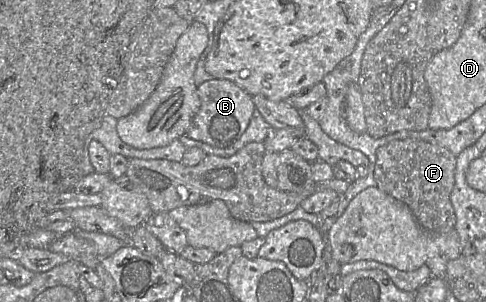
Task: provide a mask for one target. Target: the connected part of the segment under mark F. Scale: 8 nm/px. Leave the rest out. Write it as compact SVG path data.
M416 139L394 140L376 151L376 187L406 204L419 226L429 233L445 234L455 229L450 200L455 184L456 156L438 145Z

